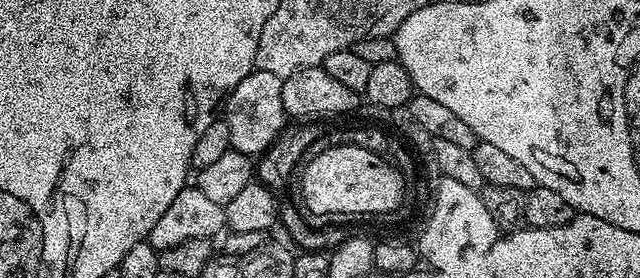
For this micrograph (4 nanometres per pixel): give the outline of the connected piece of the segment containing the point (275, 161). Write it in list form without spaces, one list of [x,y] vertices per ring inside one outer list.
[[[298,123],[295,129],[283,128],[278,138],[260,154],[256,161],[256,177],[266,185],[274,198],[278,200],[278,219],[281,228],[286,228],[286,233],[299,246],[302,251],[333,251],[341,242],[345,241],[348,233],[342,227],[317,228],[311,224],[307,217],[301,214],[299,206],[294,205],[290,198],[290,177],[303,164],[304,149],[318,138],[320,129],[314,123]]]

